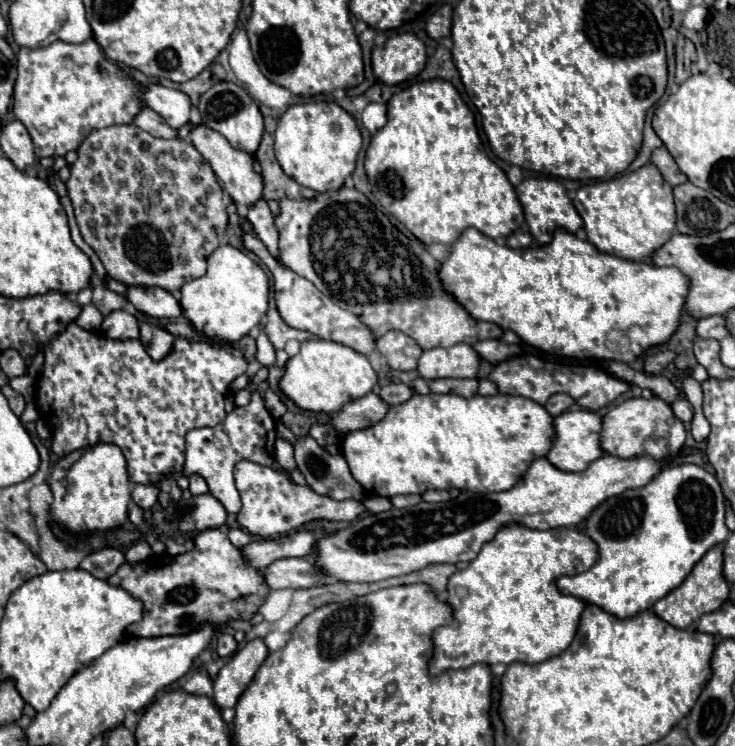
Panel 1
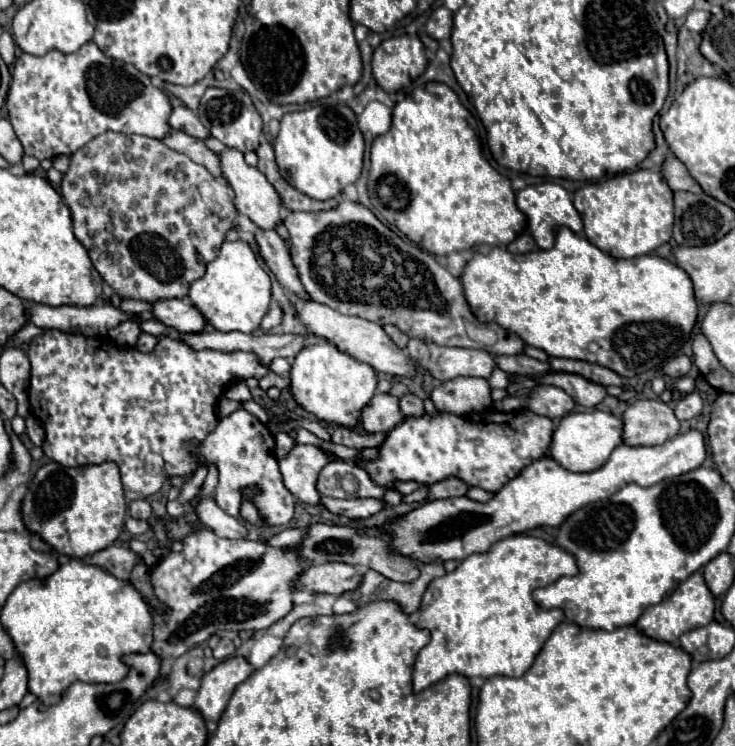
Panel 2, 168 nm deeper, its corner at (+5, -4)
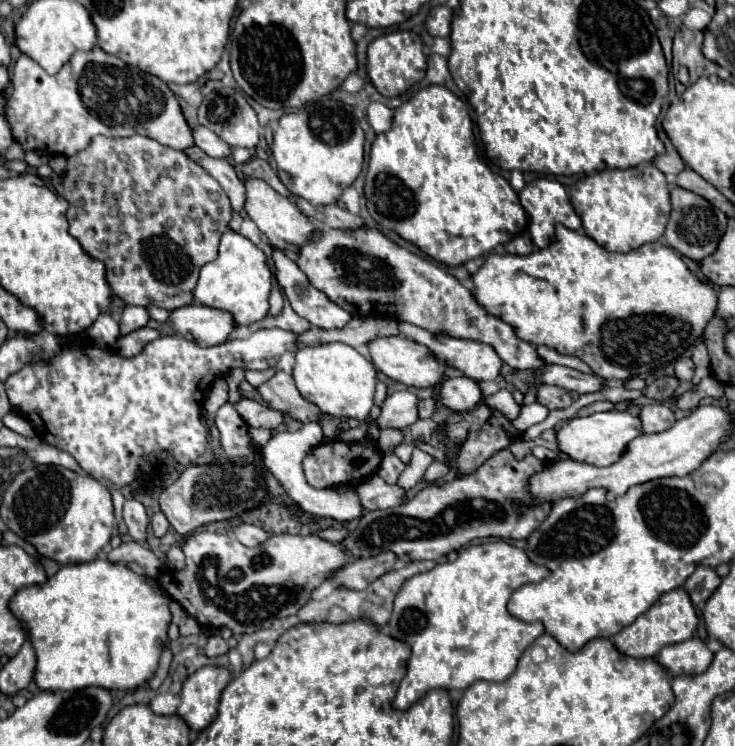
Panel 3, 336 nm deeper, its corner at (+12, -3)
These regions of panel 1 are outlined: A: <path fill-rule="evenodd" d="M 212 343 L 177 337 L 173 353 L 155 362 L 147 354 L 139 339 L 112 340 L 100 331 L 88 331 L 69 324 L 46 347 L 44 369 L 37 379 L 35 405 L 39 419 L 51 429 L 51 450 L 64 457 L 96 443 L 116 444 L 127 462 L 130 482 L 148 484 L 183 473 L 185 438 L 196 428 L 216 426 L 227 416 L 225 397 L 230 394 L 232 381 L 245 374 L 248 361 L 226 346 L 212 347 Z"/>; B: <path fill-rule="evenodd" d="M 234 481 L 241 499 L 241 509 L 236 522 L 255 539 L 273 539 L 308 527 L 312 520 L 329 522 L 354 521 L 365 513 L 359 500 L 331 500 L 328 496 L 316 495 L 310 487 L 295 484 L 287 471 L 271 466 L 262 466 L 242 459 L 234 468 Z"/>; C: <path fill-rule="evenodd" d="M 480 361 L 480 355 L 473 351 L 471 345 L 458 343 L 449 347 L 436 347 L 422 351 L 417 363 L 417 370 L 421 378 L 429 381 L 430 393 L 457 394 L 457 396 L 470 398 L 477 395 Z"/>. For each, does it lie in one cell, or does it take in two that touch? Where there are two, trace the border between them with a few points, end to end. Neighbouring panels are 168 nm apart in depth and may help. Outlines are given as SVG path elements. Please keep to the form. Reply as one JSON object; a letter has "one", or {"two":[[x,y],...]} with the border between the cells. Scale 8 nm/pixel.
{"A":"one","B":"one","C":{"two":[[476,378],[444,377],[429,381]]}}

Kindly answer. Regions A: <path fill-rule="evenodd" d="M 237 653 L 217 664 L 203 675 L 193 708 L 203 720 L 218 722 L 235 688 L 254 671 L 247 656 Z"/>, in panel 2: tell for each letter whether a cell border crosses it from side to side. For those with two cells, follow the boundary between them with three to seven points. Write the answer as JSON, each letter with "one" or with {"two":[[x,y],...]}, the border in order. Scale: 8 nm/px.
{"A":"one"}

